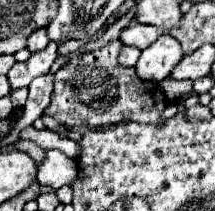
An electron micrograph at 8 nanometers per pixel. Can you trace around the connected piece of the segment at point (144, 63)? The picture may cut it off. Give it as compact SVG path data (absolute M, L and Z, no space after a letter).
M162 35L148 49L142 51L140 61L136 63L138 77L160 83L162 79L170 77L170 73L174 71L182 57L184 53L180 43L170 35Z

